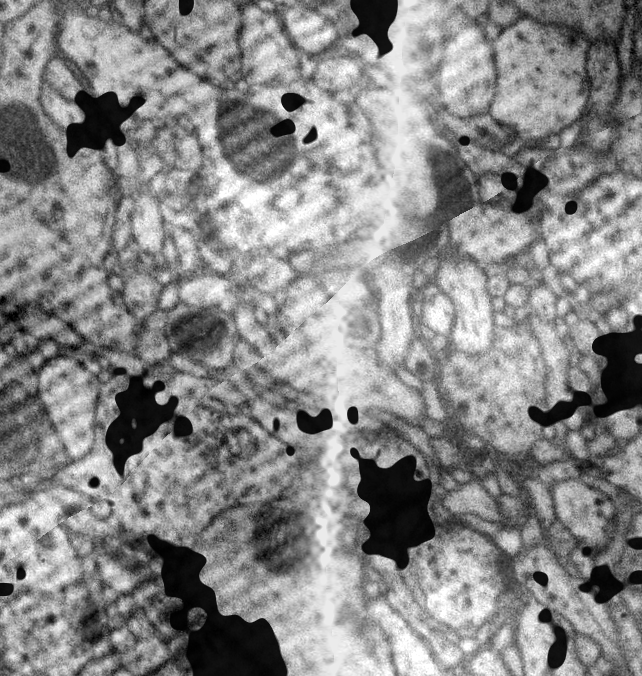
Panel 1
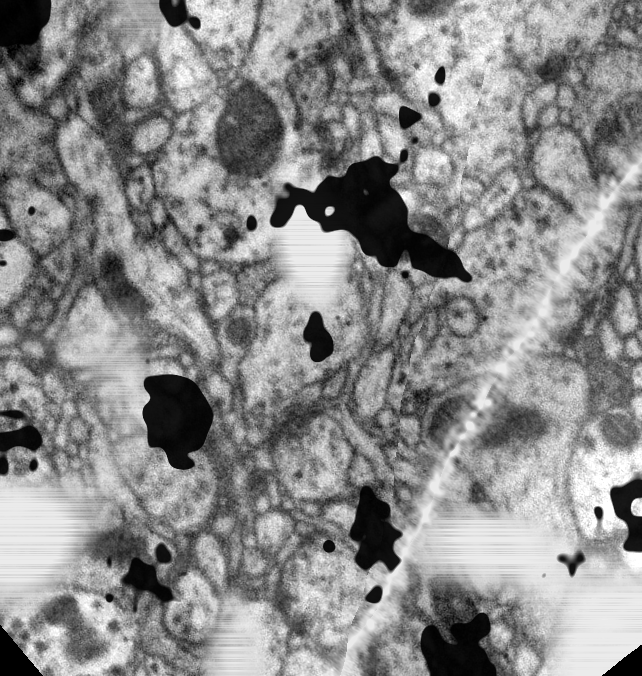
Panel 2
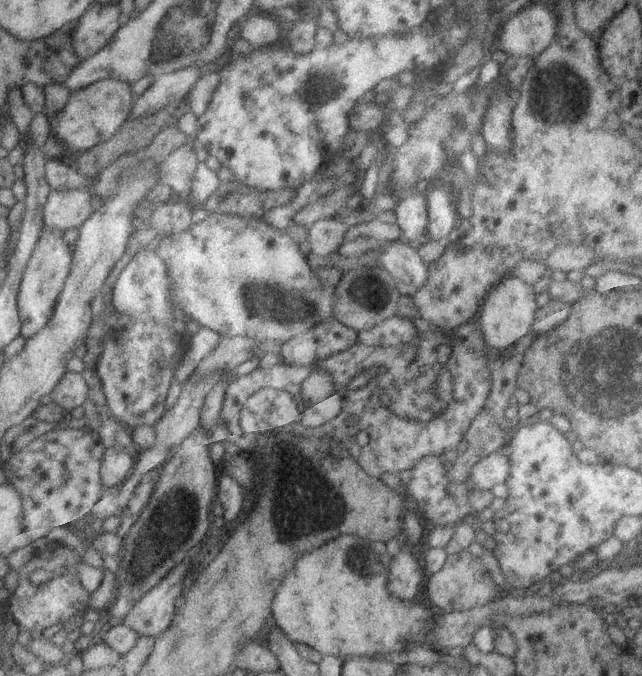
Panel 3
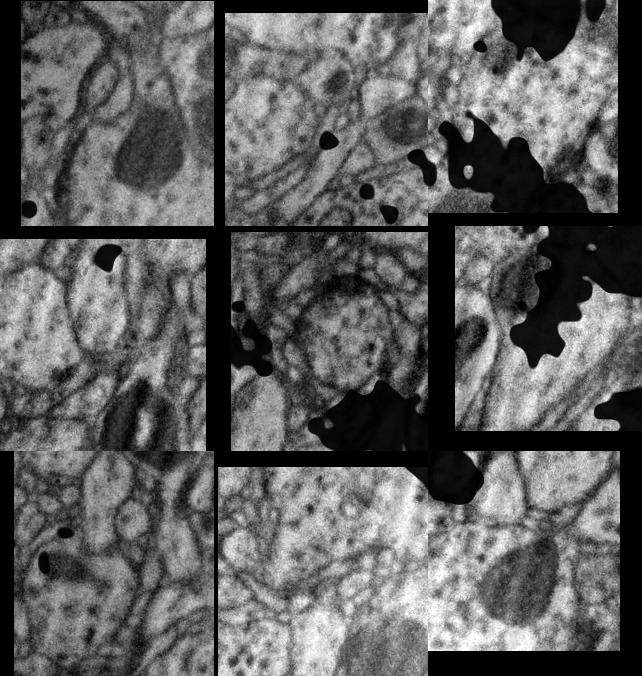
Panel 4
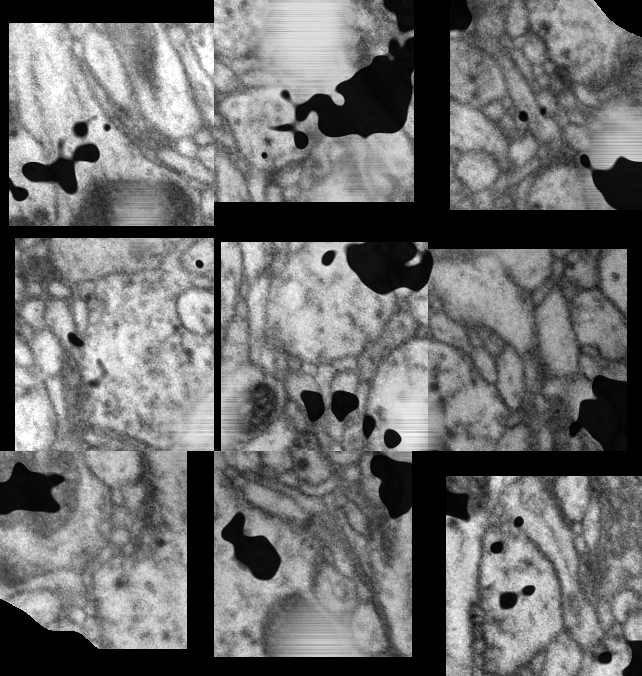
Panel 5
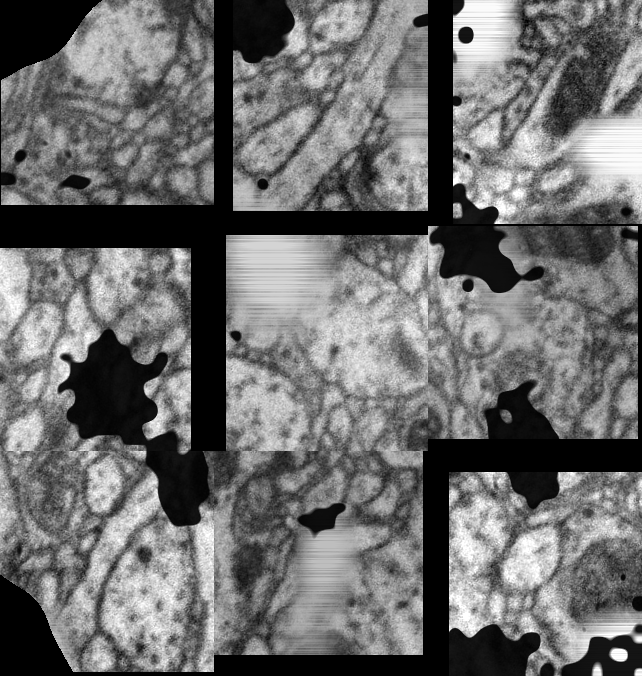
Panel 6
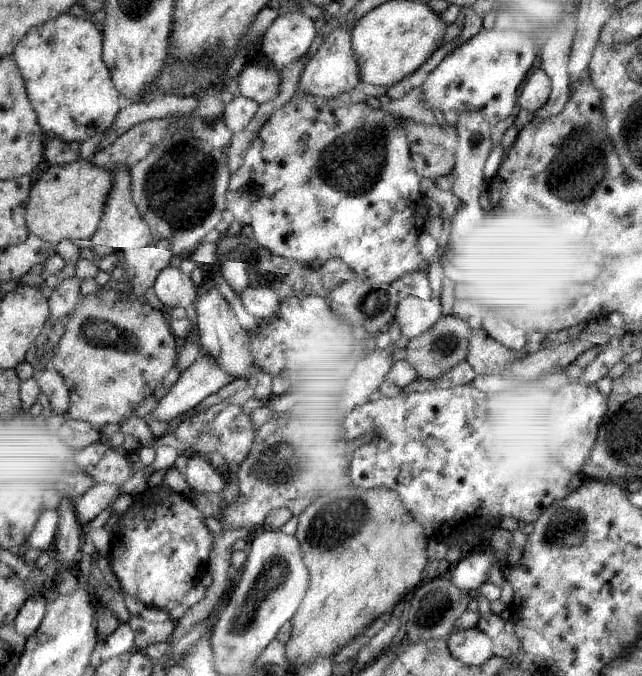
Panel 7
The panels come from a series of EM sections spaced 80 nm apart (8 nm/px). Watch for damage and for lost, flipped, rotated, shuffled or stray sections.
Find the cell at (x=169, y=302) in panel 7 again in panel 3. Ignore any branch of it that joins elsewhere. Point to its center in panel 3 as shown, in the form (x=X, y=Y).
(x=66, y=210)

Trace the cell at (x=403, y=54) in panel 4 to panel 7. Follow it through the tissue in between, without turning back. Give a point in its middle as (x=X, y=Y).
(x=415, y=287)

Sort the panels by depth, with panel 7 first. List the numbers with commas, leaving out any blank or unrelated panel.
7, 4, 1, 2, 5, 6, 3

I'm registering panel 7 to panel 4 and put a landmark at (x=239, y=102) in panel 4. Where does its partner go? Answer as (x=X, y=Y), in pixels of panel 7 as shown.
(x=280, y=312)

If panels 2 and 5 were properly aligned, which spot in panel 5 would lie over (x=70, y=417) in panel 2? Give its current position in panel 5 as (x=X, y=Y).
(x=553, y=108)

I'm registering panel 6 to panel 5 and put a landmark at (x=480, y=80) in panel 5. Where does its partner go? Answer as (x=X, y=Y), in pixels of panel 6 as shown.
(x=246, y=108)

